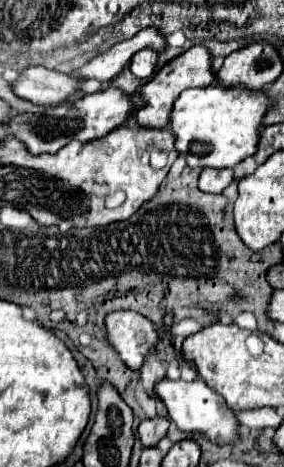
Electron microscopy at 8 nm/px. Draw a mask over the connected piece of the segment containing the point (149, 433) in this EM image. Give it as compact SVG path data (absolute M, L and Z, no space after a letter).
M152 418L152 420L144 420L140 426L138 426L138 434L140 434L140 442L144 448L150 448L150 446L156 446L168 432L168 420L166 418Z

